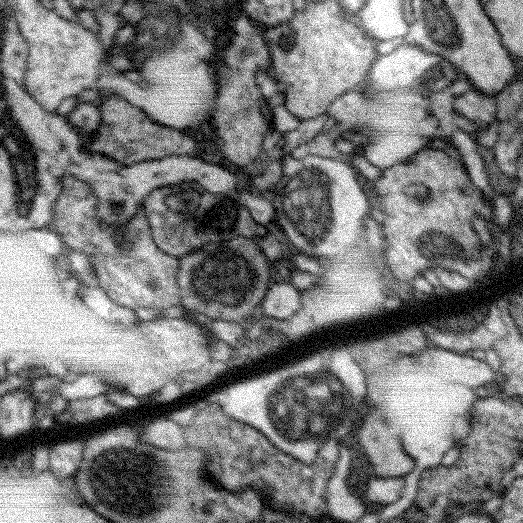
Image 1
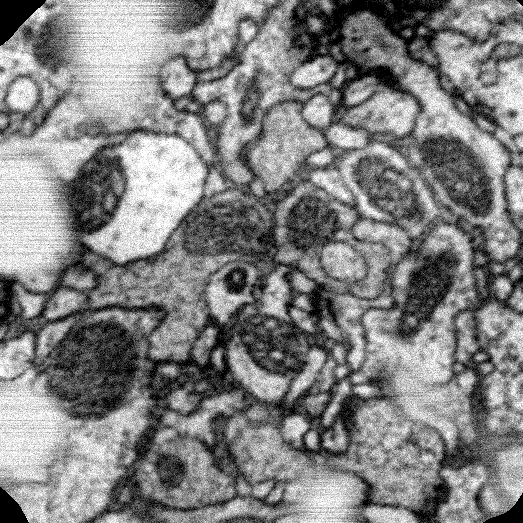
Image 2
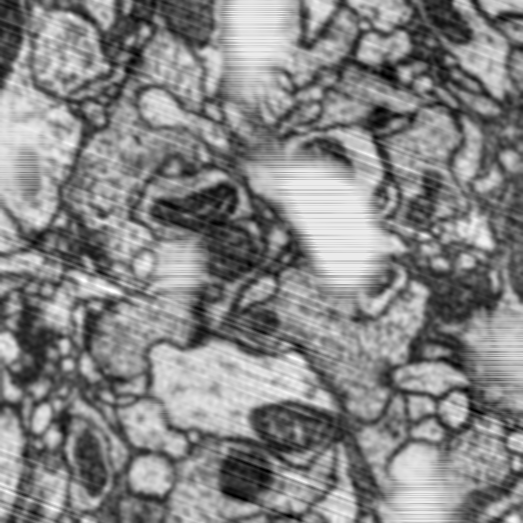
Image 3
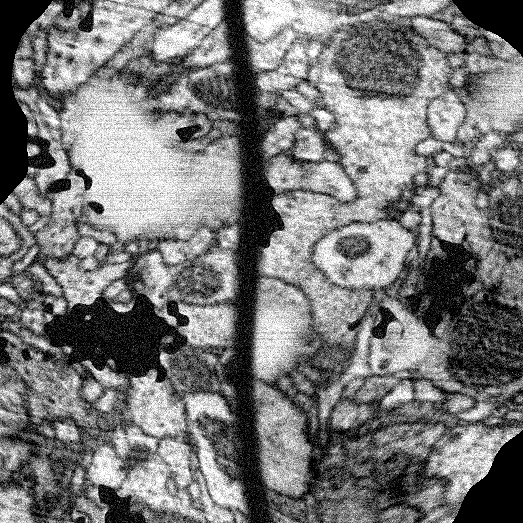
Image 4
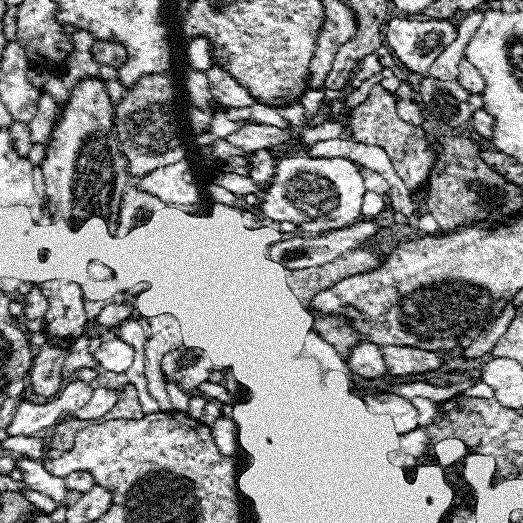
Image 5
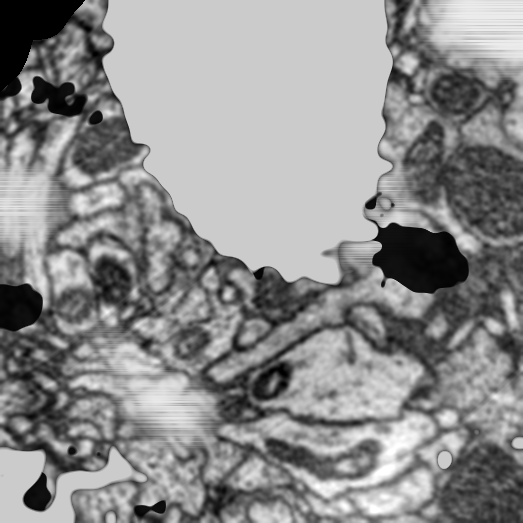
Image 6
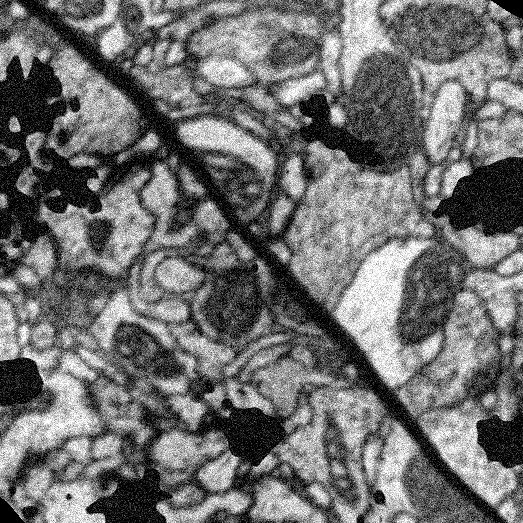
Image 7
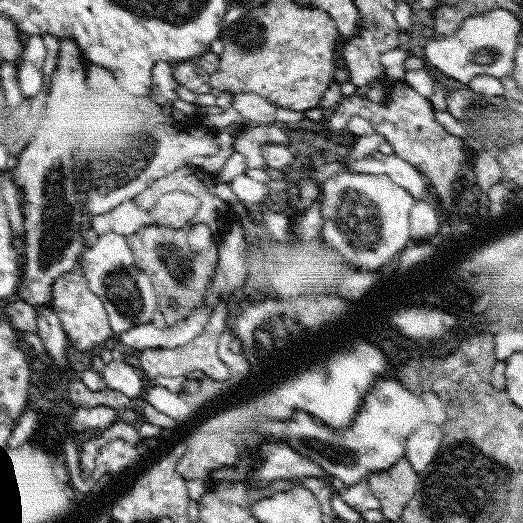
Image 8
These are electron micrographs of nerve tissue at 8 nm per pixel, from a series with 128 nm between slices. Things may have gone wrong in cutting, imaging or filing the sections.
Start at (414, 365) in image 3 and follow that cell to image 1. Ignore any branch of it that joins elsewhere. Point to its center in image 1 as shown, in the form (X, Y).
(454, 367)

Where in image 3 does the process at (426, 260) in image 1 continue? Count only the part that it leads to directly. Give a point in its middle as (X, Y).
(420, 158)

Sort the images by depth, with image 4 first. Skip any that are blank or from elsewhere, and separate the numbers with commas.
4, 6, 8, 5, 2, 7, 1, 3

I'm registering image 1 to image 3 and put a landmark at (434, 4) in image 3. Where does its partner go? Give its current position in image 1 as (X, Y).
(444, 25)

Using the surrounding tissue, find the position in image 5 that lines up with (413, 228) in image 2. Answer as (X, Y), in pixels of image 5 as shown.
(155, 170)

